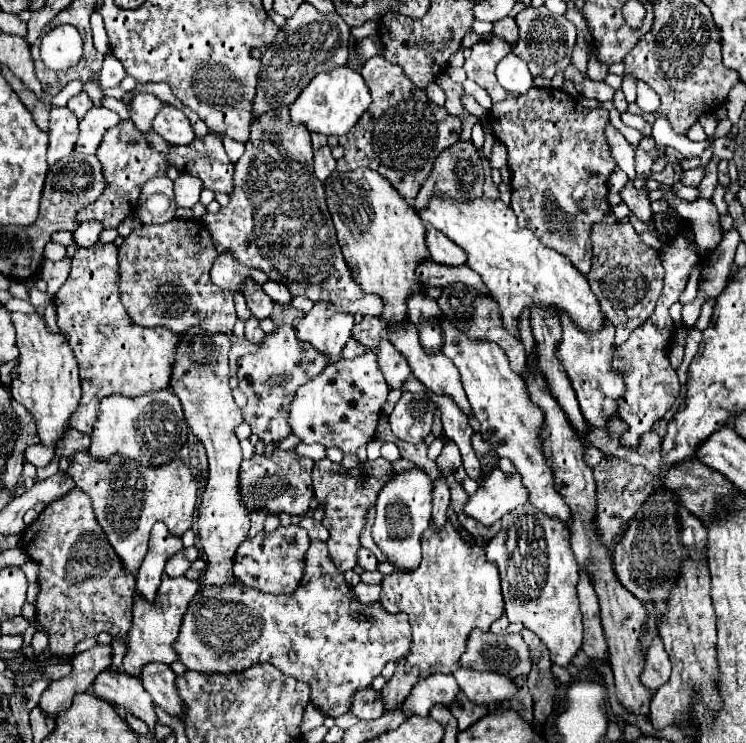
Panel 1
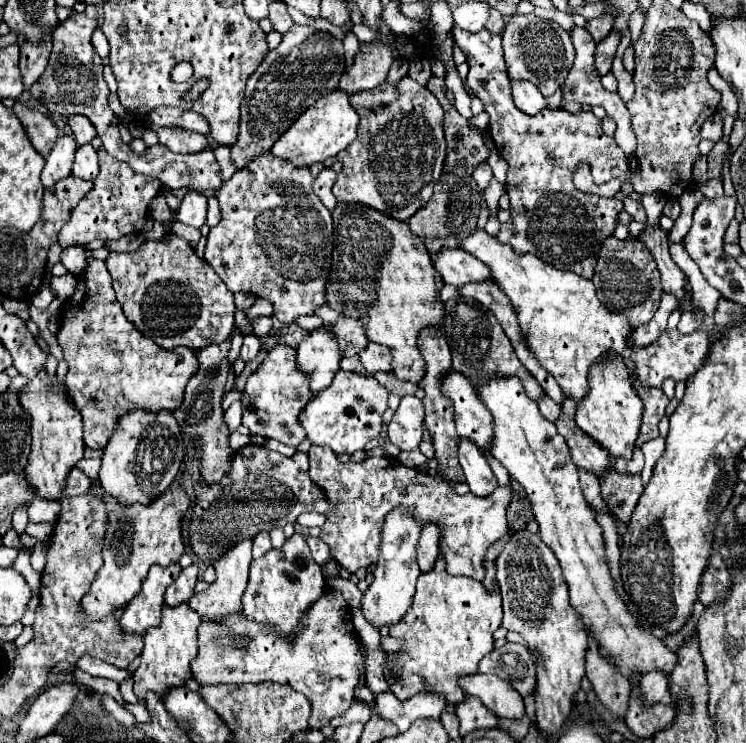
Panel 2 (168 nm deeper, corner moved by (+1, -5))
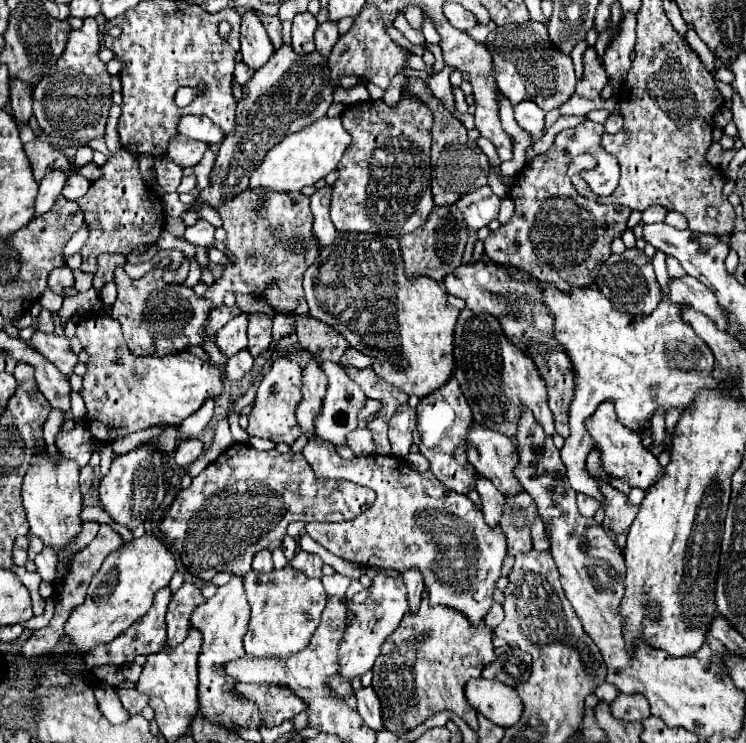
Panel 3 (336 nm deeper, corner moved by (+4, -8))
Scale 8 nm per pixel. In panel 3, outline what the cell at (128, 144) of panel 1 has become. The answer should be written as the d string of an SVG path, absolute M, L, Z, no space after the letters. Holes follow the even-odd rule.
M120 148L104 166L100 166L102 176L92 182L86 196L78 200L78 206L84 212L84 224L88 226L88 240L82 246L82 270L96 270L96 256L102 252L120 252L128 254L134 250L134 244L154 244L162 230L162 200L144 184L138 158Z

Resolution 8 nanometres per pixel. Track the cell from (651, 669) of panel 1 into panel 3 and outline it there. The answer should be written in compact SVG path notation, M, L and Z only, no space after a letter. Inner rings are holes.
M620 694L612 702L612 716L620 720L630 720L630 722L644 720L650 716L648 700L644 700L644 696L640 694Z

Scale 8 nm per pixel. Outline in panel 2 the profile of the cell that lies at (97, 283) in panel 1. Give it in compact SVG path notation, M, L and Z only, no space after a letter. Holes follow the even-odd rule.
M89 259L83 275L77 279L73 299L61 315L57 341L63 347L69 373L65 383L83 417L85 445L105 449L115 421L127 411L175 411L183 403L183 393L191 373L199 367L197 355L191 349L165 351L143 337L123 315L105 261Z

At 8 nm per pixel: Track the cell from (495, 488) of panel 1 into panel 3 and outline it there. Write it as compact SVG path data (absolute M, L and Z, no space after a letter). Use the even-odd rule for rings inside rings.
M310 438L310 442L304 448L304 458L308 460L310 468L320 478L344 478L360 486L368 486L376 490L376 502L374 508L364 512L362 516L330 524L330 526L306 526L306 534L322 544L328 552L362 564L362 566L378 566L378 568L394 568L398 572L406 572L408 568L416 566L422 572L428 568L428 582L430 588L430 602L432 604L444 604L450 608L456 608L464 612L470 620L470 624L478 624L484 620L492 606L492 592L496 586L496 580L500 578L500 566L506 556L506 538L502 534L502 528L490 528L484 522L482 512L476 512L474 502L466 494L452 492L432 476L432 472L416 472L410 468L406 460L400 460L396 456L366 456L366 458L352 458L344 460L338 456L336 448L320 438Z

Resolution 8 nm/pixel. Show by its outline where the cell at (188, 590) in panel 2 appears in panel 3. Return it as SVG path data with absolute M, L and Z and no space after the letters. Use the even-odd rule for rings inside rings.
M184 582L178 592L172 594L172 600L168 604L166 612L166 626L168 626L168 638L166 642L170 646L180 644L190 628L190 614L196 604L202 604L204 596L200 594L200 588L194 582Z

